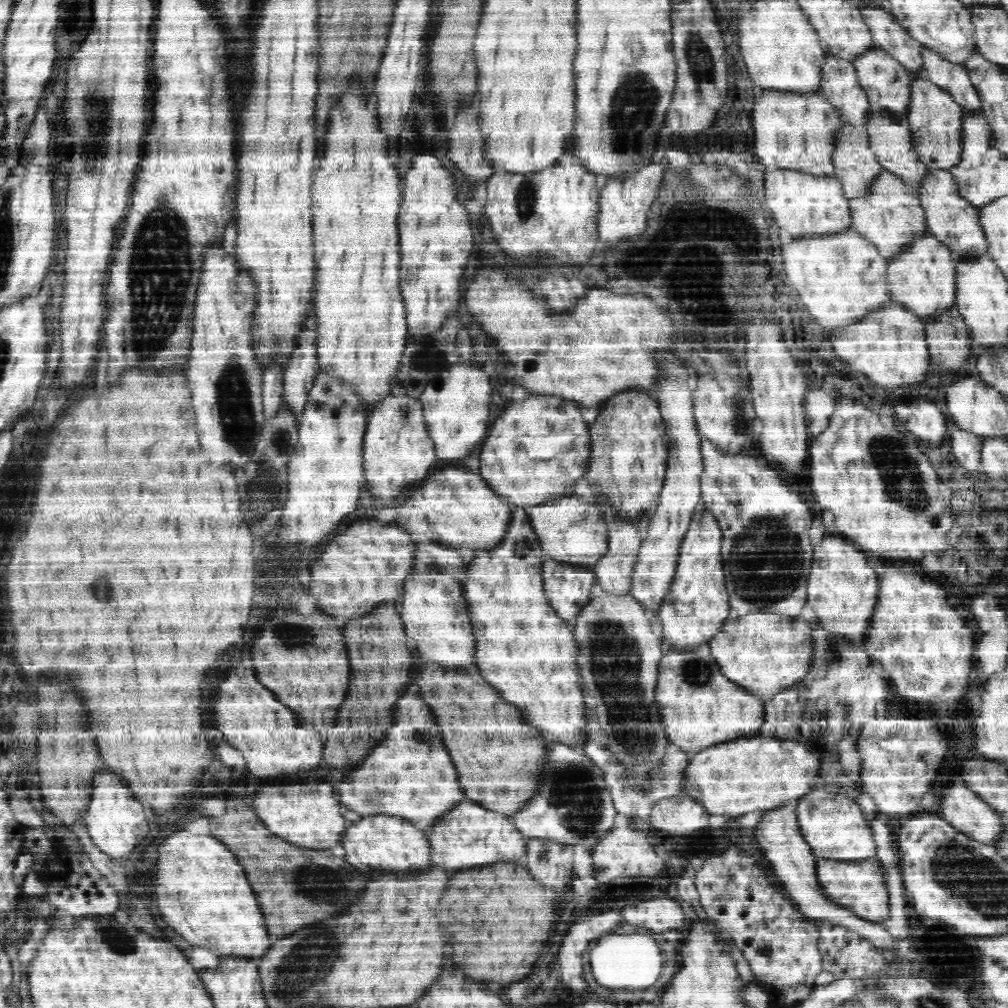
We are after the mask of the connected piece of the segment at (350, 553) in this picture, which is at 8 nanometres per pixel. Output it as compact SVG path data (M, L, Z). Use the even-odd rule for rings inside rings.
M376 520L364 522L364 524L354 524L346 534L340 534L336 540L332 540L328 546L326 545L322 558L312 566L310 592L316 598L320 598L320 608L326 614L342 616L344 620L367 617L384 602L399 604L400 598L406 592L406 578L410 578L414 572L417 550L418 542L400 526L380 524Z

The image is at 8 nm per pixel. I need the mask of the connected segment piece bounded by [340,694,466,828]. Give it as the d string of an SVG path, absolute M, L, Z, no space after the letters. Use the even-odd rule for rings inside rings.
M404 694L395 708L396 724L388 732L386 740L375 748L364 760L360 770L352 772L348 780L342 782L342 804L350 810L344 812L346 821L361 820L362 816L390 814L402 816L414 826L428 828L442 820L444 814L462 806L466 796L458 782L458 772L454 768L451 754L448 754L436 715L420 694Z

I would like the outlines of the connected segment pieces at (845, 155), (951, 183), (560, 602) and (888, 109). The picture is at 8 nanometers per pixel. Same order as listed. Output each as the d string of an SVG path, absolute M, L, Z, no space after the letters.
M844 125L833 156L835 176L849 199L871 195L875 180L886 172L877 161L865 127Z
M931 170L923 184L919 201L926 213L929 234L950 249L952 258L964 261L987 254L989 244L980 220L981 212L958 194L956 181L950 171Z
M546 557L542 564L543 584L551 607L562 618L578 618L594 598L595 572L587 567Z
M880 48L863 54L853 63L857 70L859 82L871 102L872 112L876 115L892 117L898 123L900 123L900 120L904 120L908 116L910 106L912 106L912 85L914 81L905 66Z

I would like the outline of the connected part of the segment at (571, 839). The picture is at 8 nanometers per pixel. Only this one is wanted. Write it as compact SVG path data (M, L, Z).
M565 744L552 747L546 765L547 781L542 790L530 801L524 812L514 816L518 830L530 841L558 842L558 844L592 852L598 842L608 834L616 822L616 809L604 771L594 764L580 748Z

